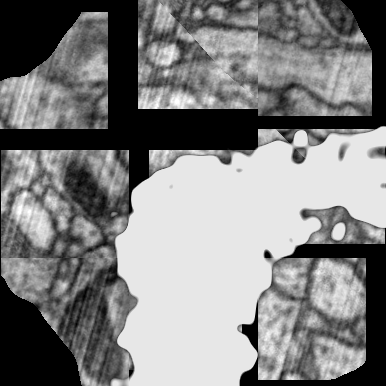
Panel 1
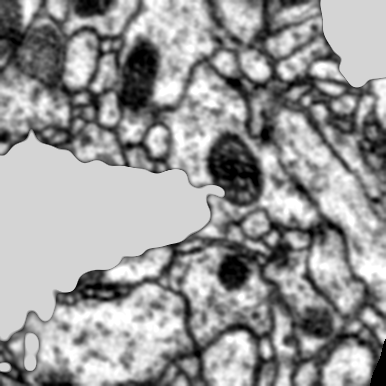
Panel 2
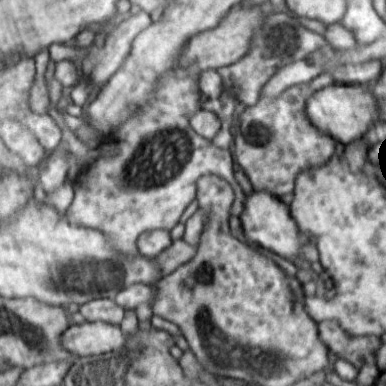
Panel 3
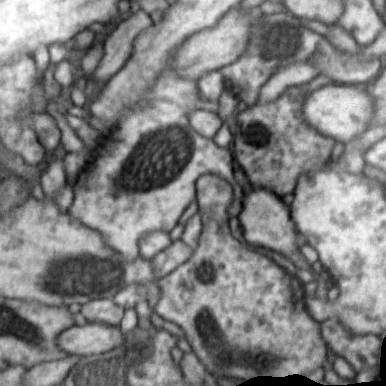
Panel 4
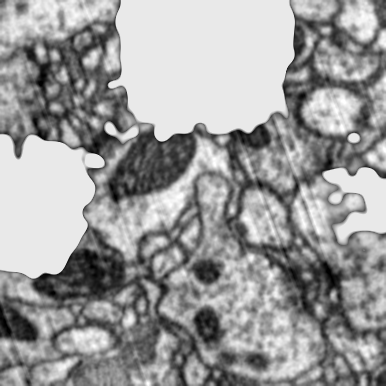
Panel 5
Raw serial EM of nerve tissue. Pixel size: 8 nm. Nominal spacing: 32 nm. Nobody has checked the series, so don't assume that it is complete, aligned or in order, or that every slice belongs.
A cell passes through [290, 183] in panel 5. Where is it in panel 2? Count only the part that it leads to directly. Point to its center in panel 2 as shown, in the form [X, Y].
[224, 287]

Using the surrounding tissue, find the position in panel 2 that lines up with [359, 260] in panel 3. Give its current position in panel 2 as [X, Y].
[84, 335]

